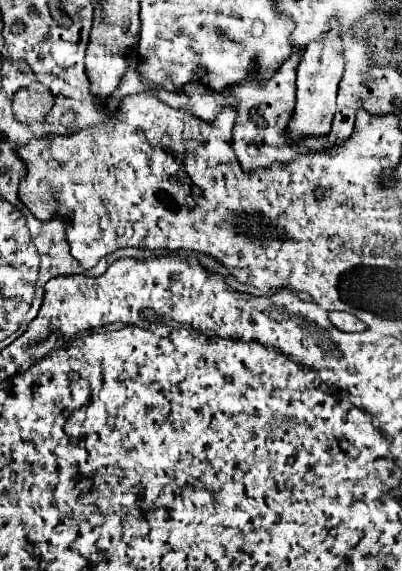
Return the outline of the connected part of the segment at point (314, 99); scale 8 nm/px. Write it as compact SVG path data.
M333 29L325 37L325 41L309 43L297 67L297 99L287 129L289 139L293 143L301 141L303 137L325 137L331 131L331 123L335 115L335 95L337 95L337 85L341 81L341 75L343 75L341 37L337 29Z

